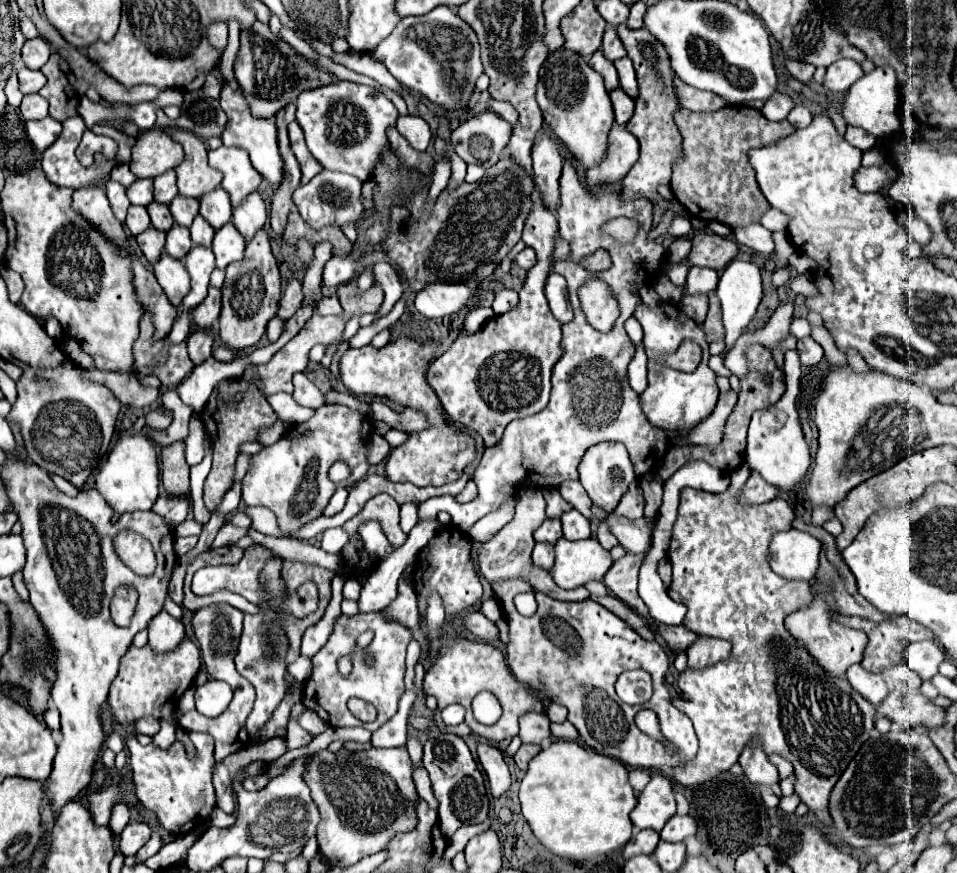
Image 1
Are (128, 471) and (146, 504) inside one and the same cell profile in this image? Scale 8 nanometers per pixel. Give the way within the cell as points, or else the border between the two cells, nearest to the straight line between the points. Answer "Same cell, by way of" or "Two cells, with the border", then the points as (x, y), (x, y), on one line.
Same cell, by way of (136, 488)

